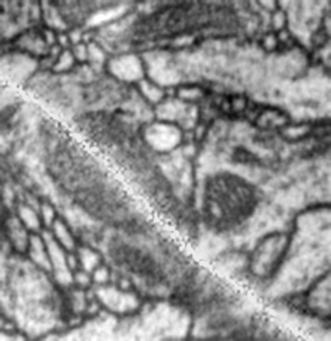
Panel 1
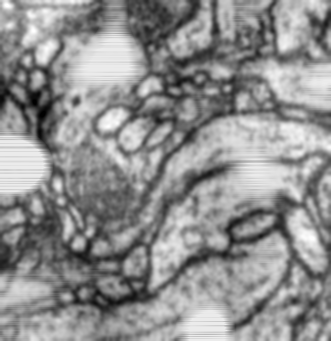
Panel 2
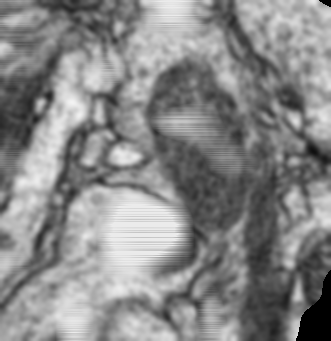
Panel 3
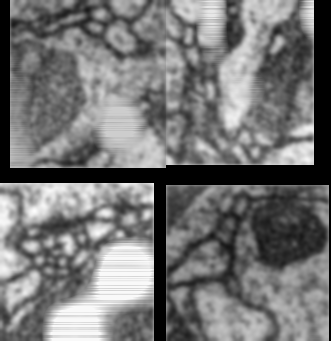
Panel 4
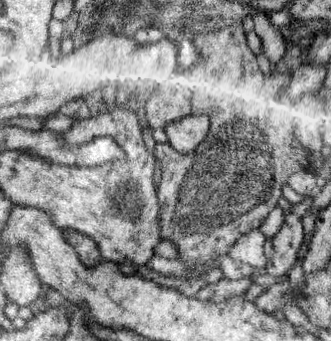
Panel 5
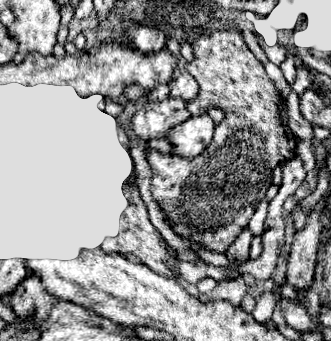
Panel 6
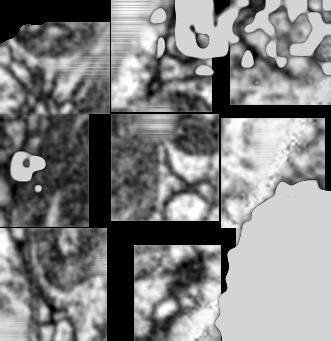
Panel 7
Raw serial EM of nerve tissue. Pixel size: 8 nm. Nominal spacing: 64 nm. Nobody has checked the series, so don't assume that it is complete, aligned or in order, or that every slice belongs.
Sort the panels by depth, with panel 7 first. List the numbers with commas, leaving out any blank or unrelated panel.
7, 4, 3, 1, 5, 6, 2

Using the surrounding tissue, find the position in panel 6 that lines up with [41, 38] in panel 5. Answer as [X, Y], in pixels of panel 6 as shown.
[48, 32]

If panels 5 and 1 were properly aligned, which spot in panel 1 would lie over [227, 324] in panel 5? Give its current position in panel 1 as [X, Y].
[112, 332]

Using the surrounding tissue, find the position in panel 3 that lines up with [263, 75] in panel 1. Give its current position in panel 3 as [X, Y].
[28, 206]

